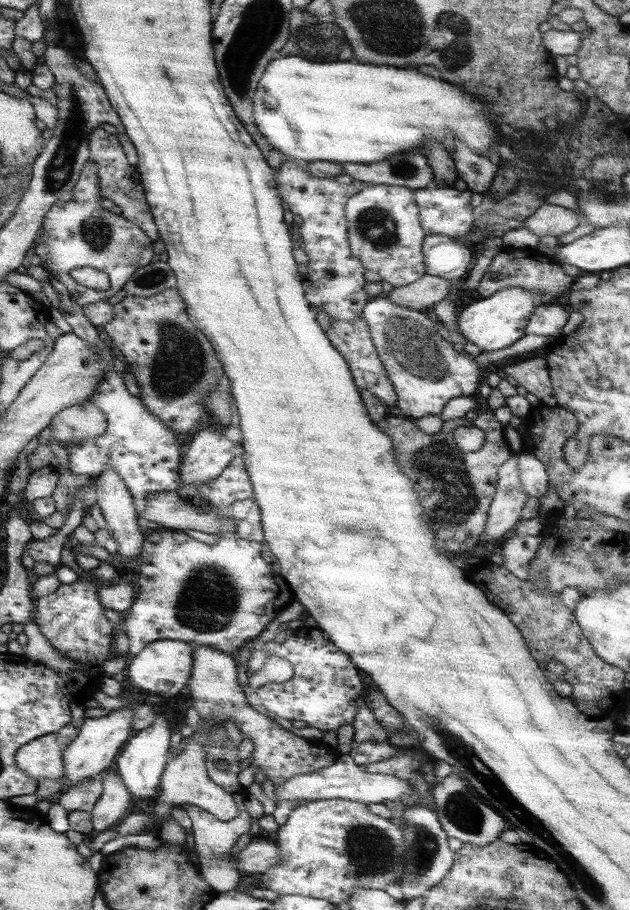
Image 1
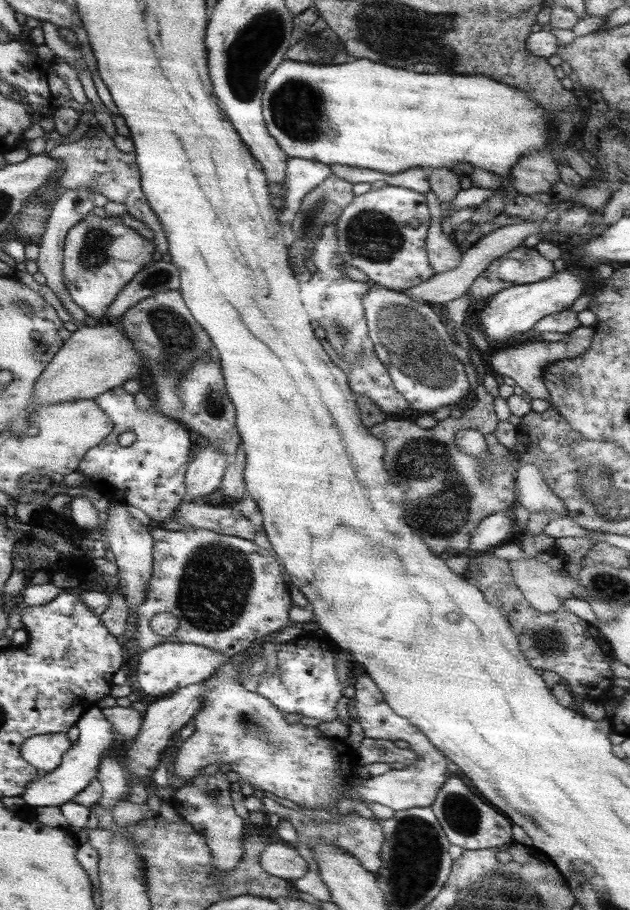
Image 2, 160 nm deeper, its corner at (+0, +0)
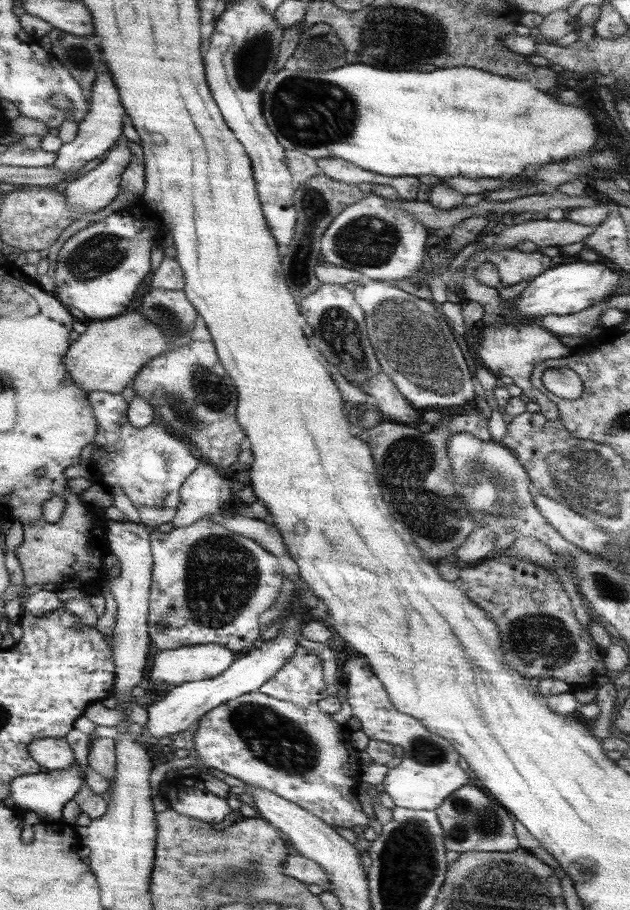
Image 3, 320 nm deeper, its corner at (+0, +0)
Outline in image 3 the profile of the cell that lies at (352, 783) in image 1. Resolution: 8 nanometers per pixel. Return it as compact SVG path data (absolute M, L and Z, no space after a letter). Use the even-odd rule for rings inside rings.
M358 656L339 662L339 674L347 689L343 697L360 724L359 730L367 738L399 746L402 750L401 761L387 769L378 788L391 798L395 807L433 811L450 792L469 782L463 768L457 765L459 755L447 740L429 732L417 719L397 712L383 685L365 664L365 660Z

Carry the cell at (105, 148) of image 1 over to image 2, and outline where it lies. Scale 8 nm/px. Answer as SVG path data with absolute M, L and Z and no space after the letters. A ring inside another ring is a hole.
M88 128L80 132L70 141L62 141L48 152L50 158L62 160L64 172L57 183L63 190L67 189L93 189L103 195L108 201L124 204L127 214L139 220L153 232L152 243L161 254L167 252L168 244L158 218L149 208L146 198L140 189L140 178L136 167L134 152L123 153L119 151L111 137L98 128Z

